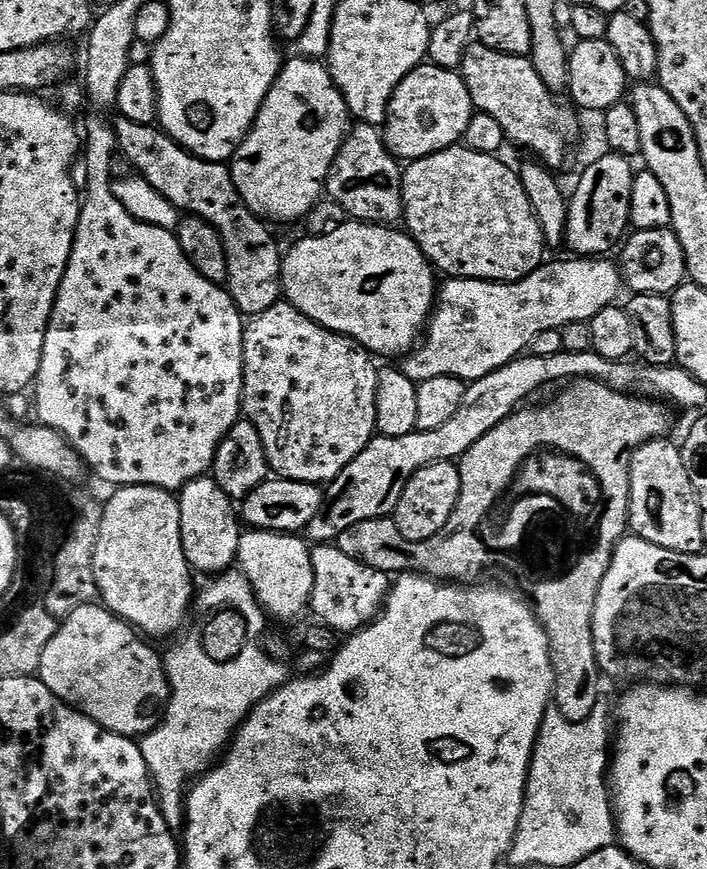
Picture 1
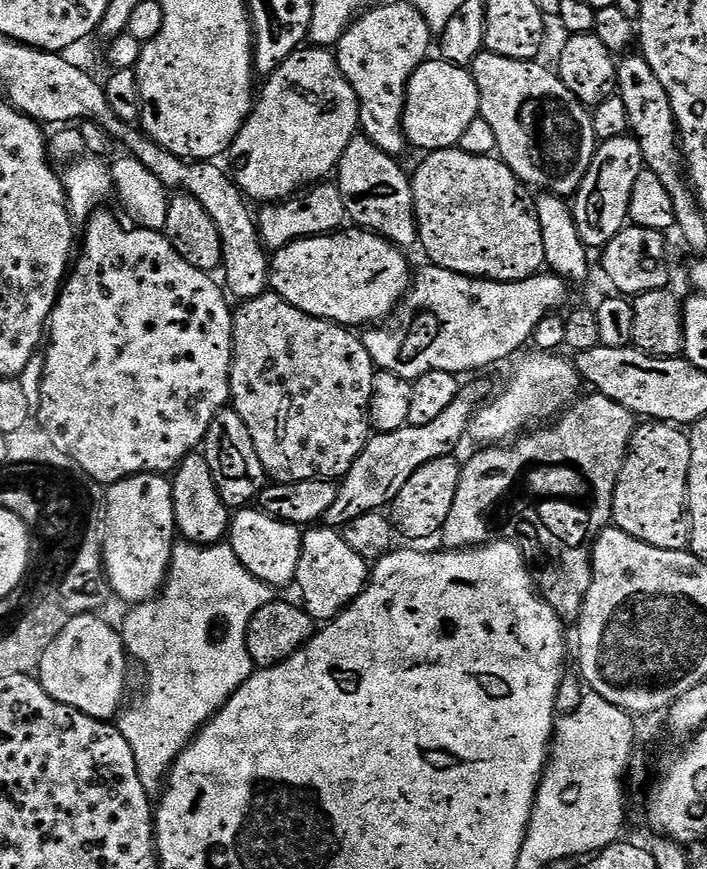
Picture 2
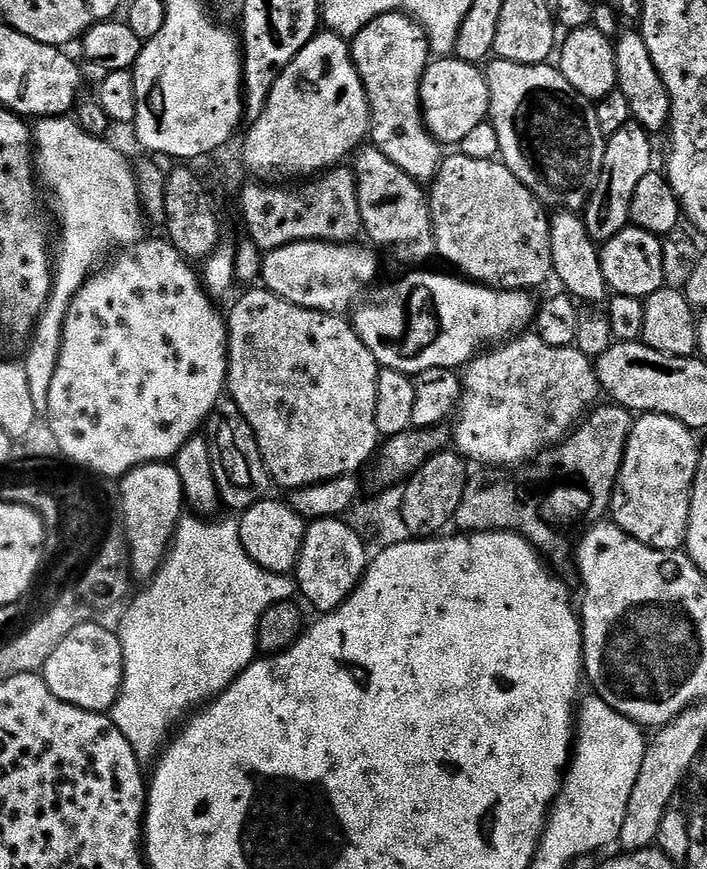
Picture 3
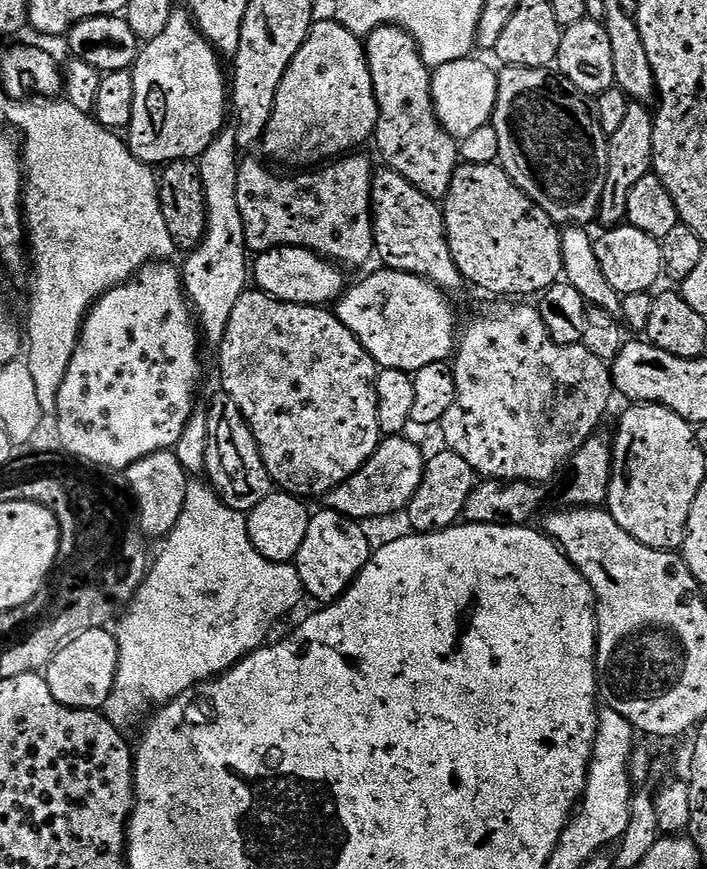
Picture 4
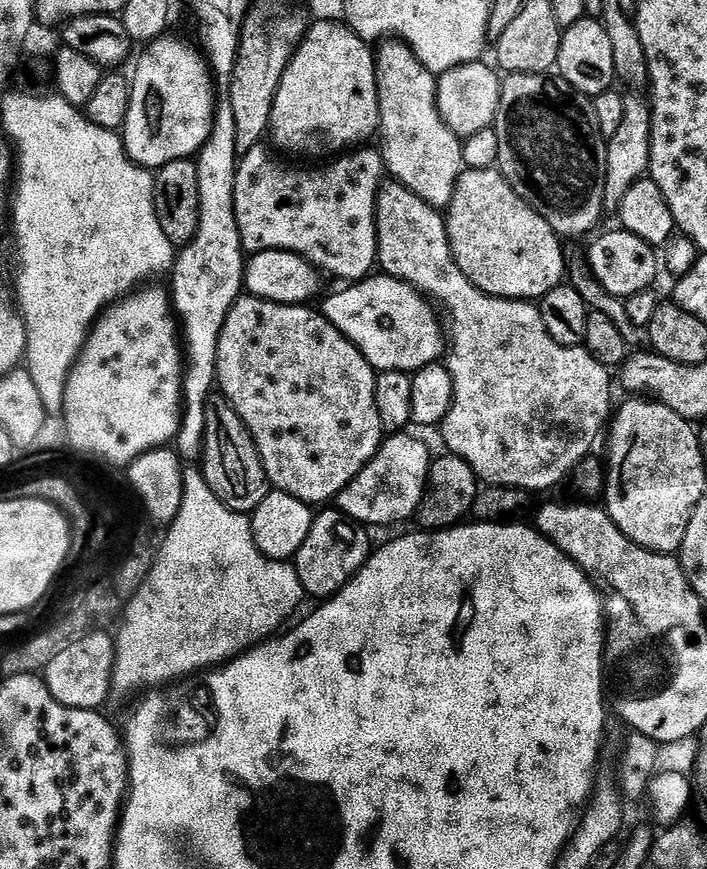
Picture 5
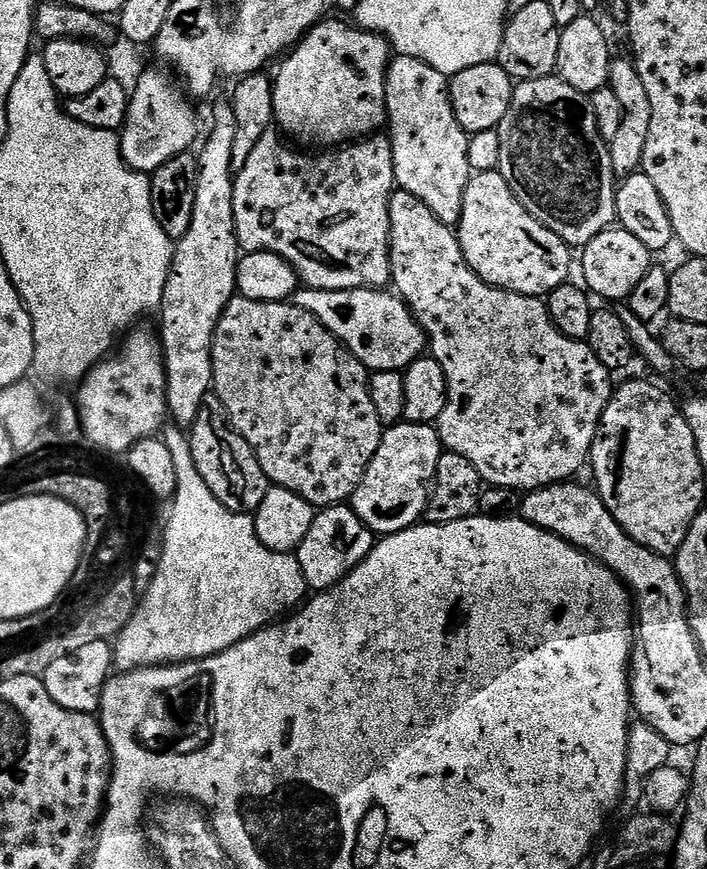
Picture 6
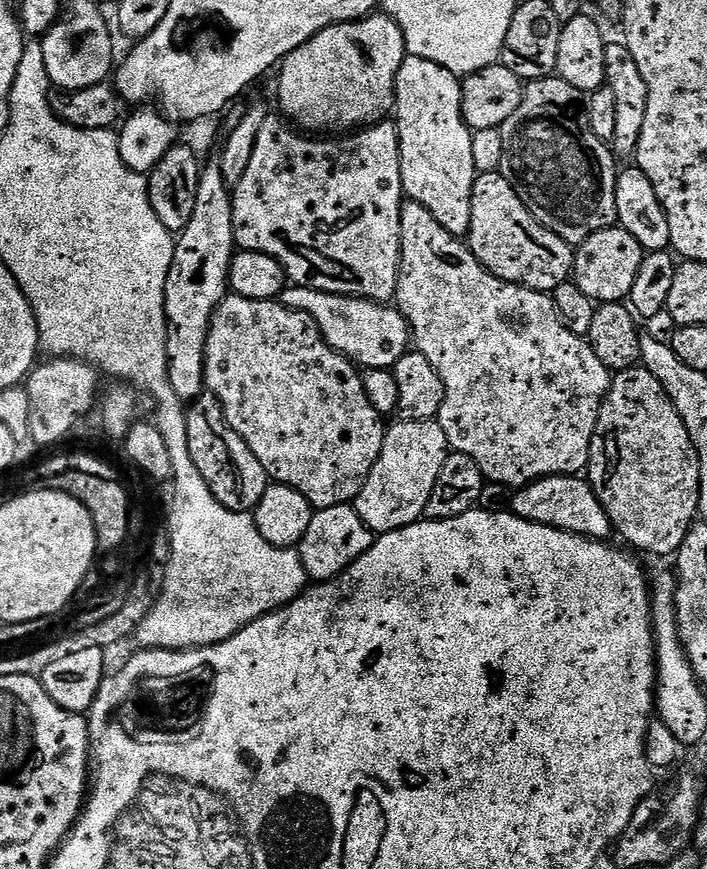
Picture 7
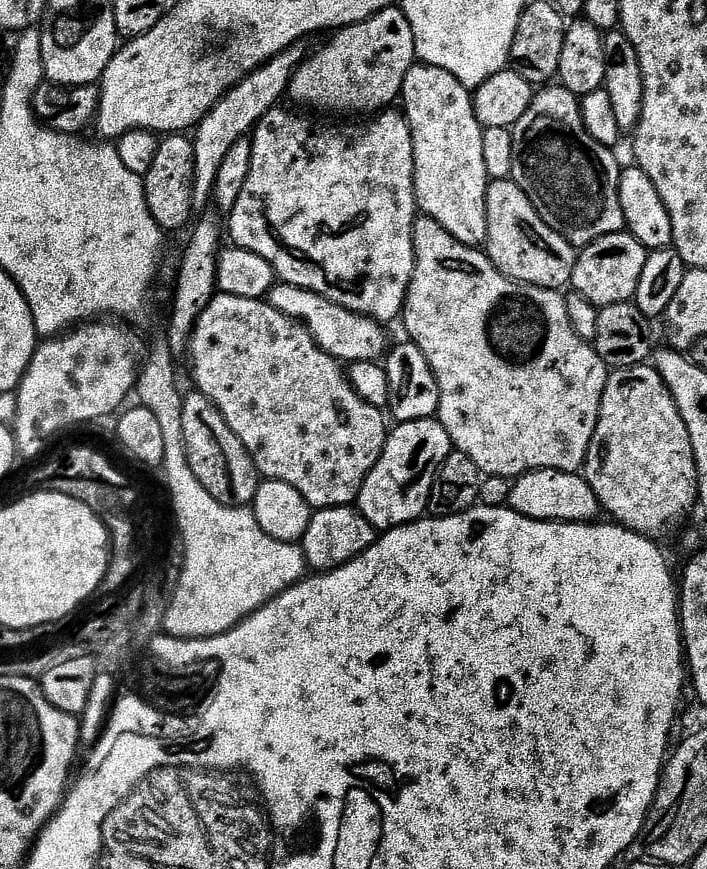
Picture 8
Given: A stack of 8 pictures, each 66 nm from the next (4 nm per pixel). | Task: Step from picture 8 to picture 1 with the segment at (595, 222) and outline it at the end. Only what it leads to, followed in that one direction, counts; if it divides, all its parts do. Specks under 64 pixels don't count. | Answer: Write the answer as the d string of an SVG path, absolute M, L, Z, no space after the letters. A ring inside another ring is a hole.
M473 42L460 63L459 73L470 90L472 107L485 112L502 126L505 137L520 148L533 152L535 159L549 170L557 170L568 160L580 138L580 124L575 107L563 104L538 78L528 56L511 56Z

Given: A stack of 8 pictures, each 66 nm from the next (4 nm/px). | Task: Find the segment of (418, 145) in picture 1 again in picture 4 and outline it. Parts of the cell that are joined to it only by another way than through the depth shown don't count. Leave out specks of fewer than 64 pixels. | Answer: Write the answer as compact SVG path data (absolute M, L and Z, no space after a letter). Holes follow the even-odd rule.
M477 58L446 62L432 72L432 101L440 125L452 139L461 142L474 130L491 125L498 98L498 72Z

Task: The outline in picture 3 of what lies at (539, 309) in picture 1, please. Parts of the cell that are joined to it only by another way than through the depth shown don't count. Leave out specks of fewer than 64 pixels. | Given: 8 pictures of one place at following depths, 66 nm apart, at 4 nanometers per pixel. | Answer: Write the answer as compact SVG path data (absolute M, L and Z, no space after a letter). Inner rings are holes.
M428 270L405 271L408 273L401 280L396 280L385 288L377 287L377 300L365 299L351 313L352 327L358 338L362 338L366 350L374 354L376 363L381 368L398 370L413 378L431 368L460 370L471 363L481 350L502 345L519 336L536 319L538 304L537 301L532 301L531 291L489 288L486 284L477 284L456 274L447 276L444 272L424 271Z

